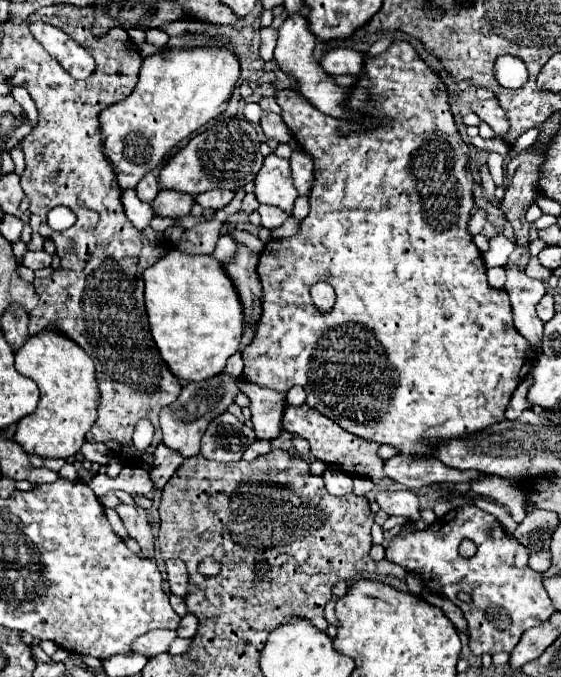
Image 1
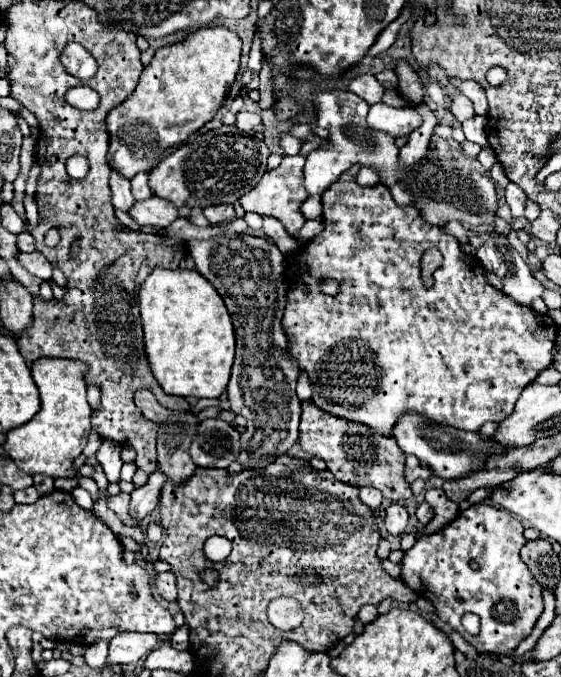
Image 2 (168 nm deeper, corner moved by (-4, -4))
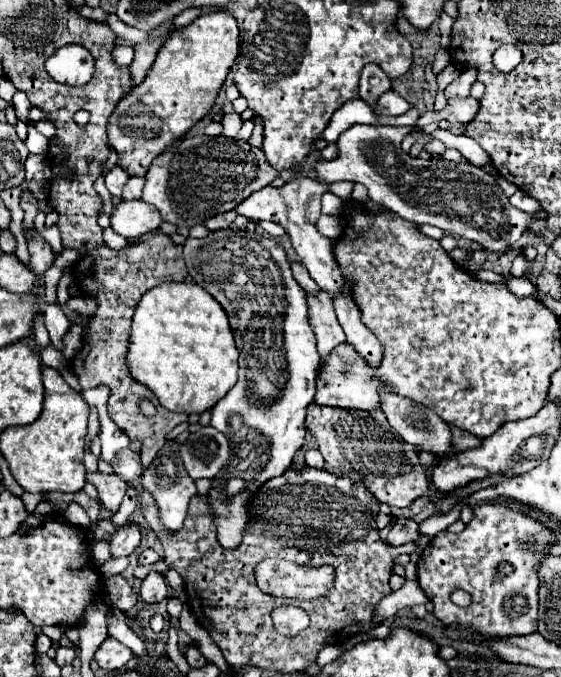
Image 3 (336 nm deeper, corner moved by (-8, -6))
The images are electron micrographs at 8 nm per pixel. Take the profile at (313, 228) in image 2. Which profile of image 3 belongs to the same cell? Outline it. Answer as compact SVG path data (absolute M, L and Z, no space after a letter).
M322 215L320 219L318 219L318 223L316 223L316 229L324 235L324 237L328 237L328 239L336 239L336 237L340 237L340 233L342 233L342 221L340 221L340 217L330 217L330 215Z

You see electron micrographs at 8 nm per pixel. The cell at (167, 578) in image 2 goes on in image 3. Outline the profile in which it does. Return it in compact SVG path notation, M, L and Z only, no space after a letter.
M150 571L142 583L140 595L146 603L160 603L162 599L166 599L168 597L168 585L166 585L166 579L162 577L162 573Z

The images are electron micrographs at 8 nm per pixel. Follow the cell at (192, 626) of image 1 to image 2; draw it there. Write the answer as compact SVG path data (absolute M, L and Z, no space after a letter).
M186 625L178 627L178 629L172 633L172 647L174 647L174 649L188 649L190 645L192 645L192 641L190 641L188 627L186 627Z

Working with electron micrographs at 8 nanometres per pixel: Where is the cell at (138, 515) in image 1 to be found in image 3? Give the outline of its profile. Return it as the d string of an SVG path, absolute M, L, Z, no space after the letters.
M100 471L92 473L92 475L86 475L86 481L96 485L98 499L106 505L106 509L116 513L120 503L122 503L122 499L124 499L124 495L126 495L128 483L122 481L118 475L104 475Z

